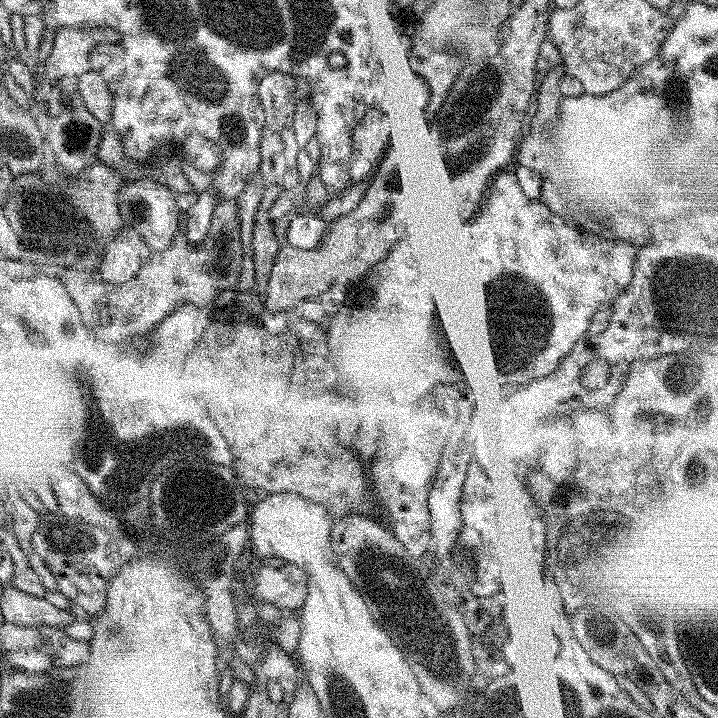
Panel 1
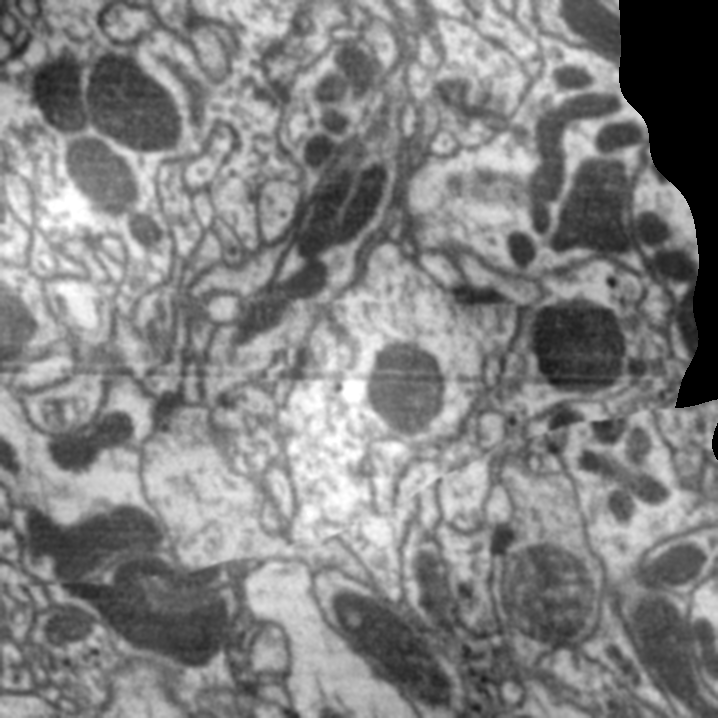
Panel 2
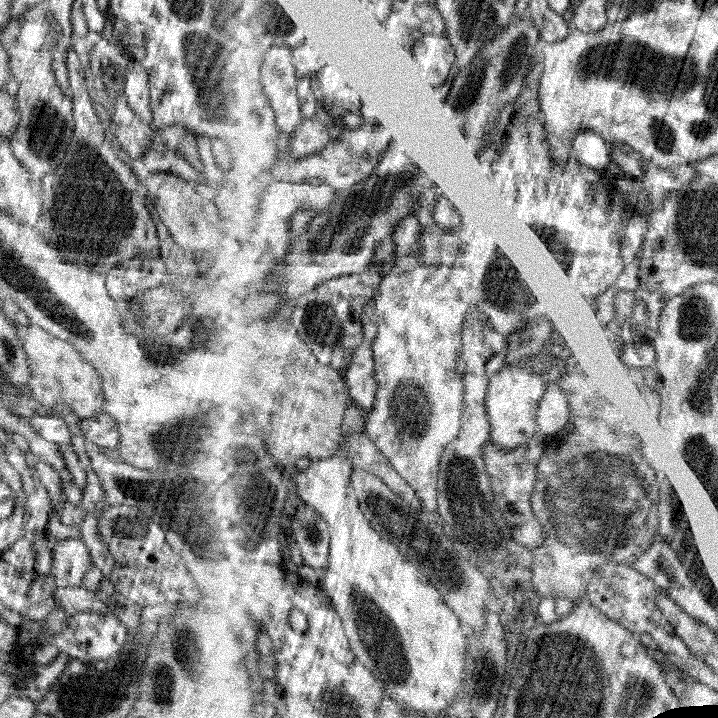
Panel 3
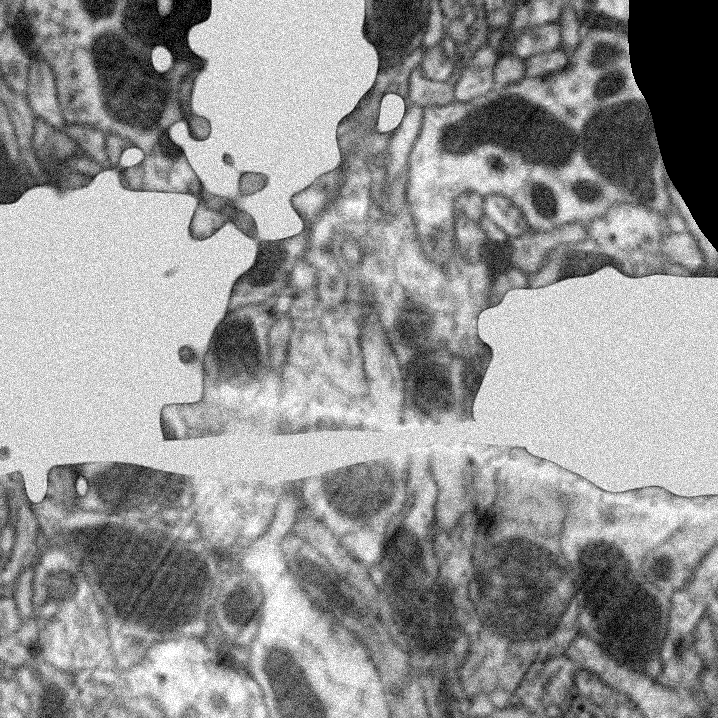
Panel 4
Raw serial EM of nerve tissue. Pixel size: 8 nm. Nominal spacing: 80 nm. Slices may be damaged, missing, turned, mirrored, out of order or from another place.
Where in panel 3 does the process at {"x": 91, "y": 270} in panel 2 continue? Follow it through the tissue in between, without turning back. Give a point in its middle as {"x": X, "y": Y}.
{"x": 178, "y": 139}

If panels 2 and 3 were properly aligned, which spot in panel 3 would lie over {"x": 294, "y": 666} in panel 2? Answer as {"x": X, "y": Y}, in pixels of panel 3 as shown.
{"x": 337, "y": 564}

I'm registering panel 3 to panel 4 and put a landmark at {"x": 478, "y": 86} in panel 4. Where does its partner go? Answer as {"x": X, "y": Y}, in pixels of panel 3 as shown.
{"x": 594, "y": 20}

